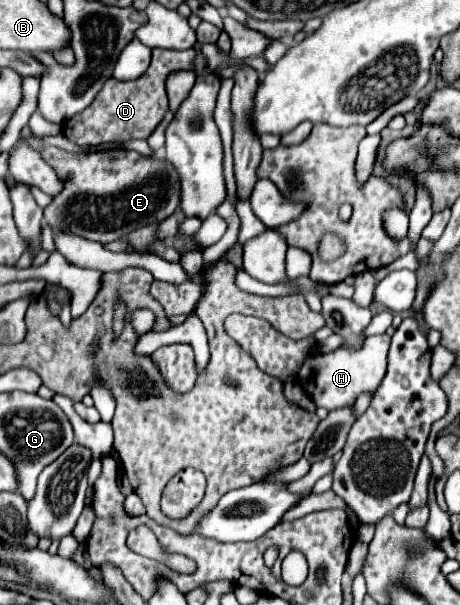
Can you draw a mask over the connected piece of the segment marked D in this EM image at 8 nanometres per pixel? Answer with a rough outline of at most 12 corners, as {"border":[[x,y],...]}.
{"border":[[153,49],[135,81],[109,79],[63,125],[77,145],[147,139],[167,113],[165,81],[195,51]]}

